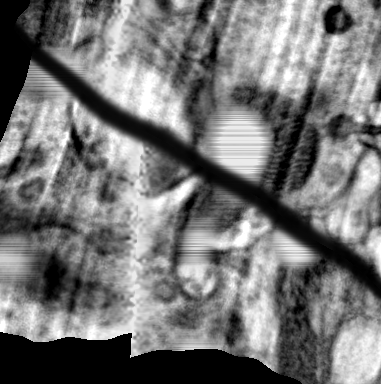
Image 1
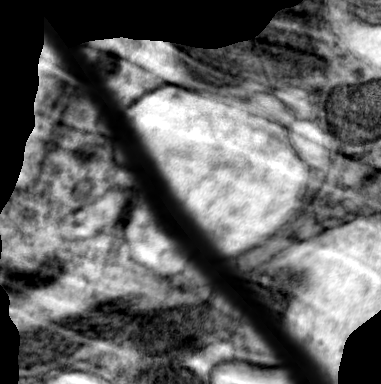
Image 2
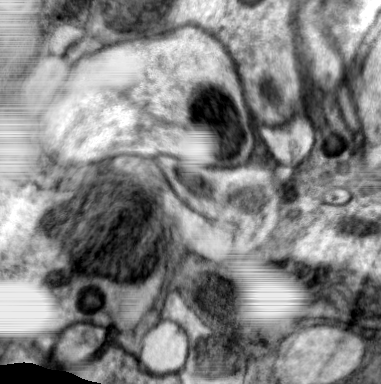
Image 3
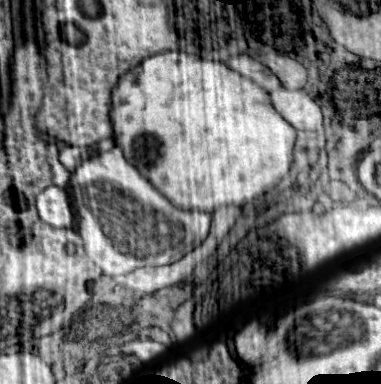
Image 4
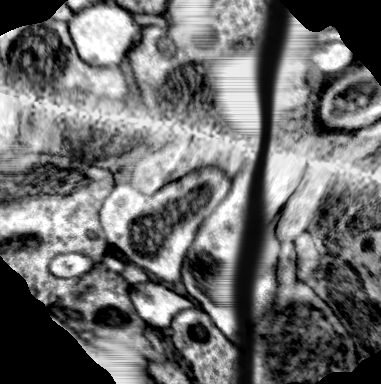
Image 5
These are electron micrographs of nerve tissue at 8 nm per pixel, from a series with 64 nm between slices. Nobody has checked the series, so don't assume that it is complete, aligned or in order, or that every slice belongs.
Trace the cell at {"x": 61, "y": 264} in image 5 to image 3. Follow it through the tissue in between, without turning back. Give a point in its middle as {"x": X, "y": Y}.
{"x": 337, "y": 196}

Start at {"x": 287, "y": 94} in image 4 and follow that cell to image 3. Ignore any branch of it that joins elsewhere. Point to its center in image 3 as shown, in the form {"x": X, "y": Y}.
{"x": 41, "y": 87}

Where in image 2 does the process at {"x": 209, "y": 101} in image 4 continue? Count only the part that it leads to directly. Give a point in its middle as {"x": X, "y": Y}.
{"x": 197, "y": 170}

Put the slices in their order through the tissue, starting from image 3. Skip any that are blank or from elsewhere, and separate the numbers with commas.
3, 5, 2, 1, 4

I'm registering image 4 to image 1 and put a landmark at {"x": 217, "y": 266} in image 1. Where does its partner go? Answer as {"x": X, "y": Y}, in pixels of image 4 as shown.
{"x": 66, "y": 223}

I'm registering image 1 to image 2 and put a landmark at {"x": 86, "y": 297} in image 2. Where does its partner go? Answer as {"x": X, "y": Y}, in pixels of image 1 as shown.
{"x": 269, "y": 301}

